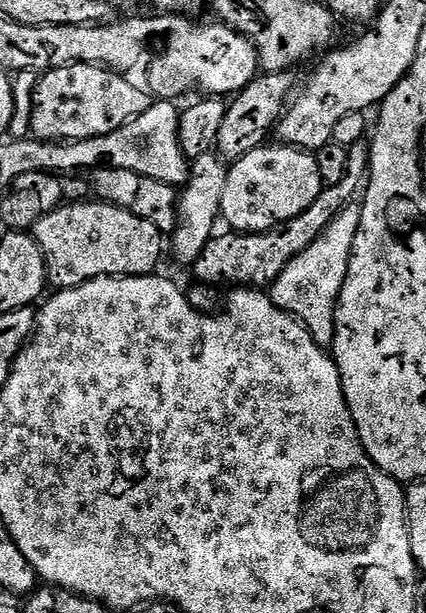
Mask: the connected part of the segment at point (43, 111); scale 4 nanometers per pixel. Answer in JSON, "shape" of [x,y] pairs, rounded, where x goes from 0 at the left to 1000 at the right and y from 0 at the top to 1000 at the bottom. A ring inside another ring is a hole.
{"shape":[[[211,100],[162,103],[153,109],[122,109],[117,116],[99,117],[82,137],[82,150],[73,153],[70,219],[103,230],[174,230],[254,220],[277,207],[291,207],[303,196],[319,194],[329,184],[350,179],[359,166],[357,157],[345,157],[322,137],[305,135],[296,127],[305,129],[258,108]]]}

